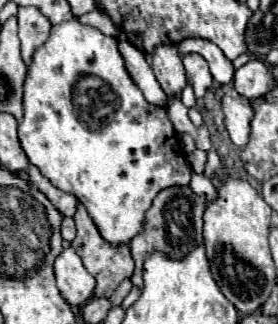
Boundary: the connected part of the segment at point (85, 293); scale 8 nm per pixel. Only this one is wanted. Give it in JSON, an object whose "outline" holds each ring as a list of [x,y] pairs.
{"outline":[[[63,244],[63,252],[55,258],[53,268],[57,276],[57,288],[71,306],[83,306],[93,296],[95,278],[85,270],[71,244]]]}

